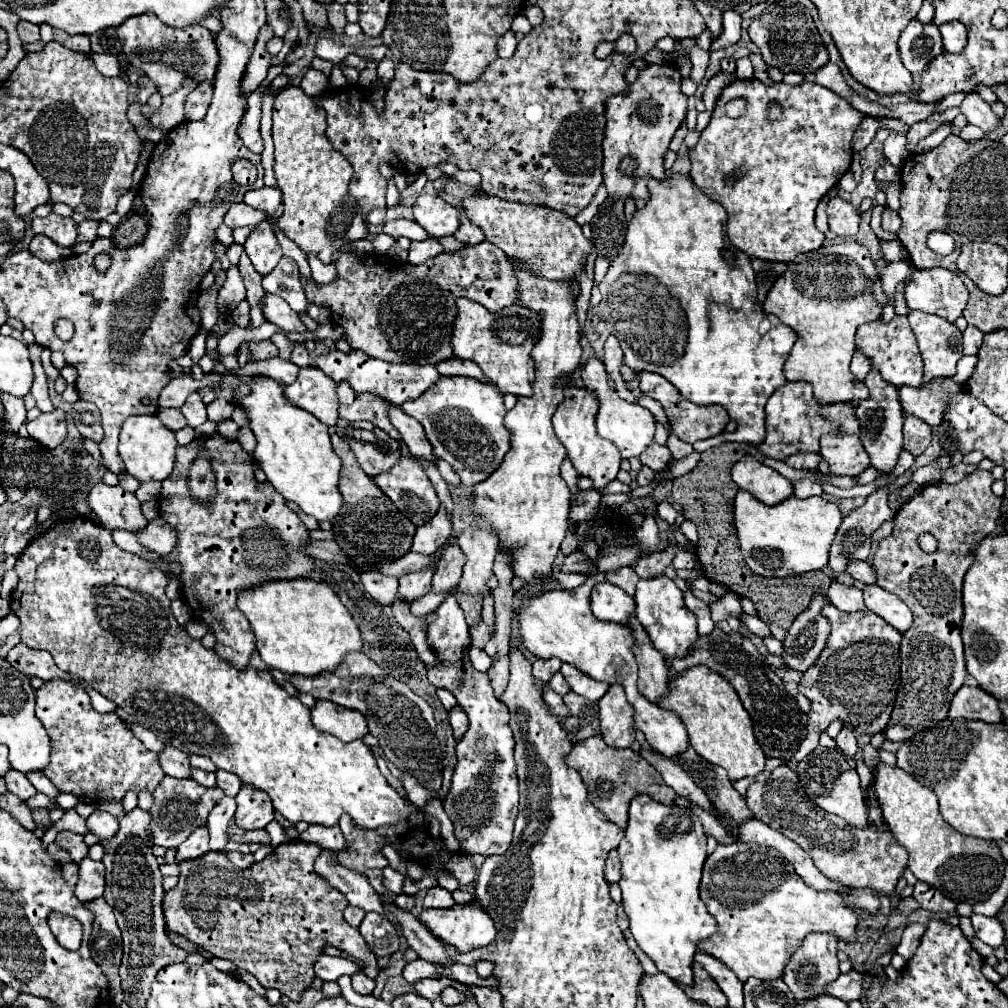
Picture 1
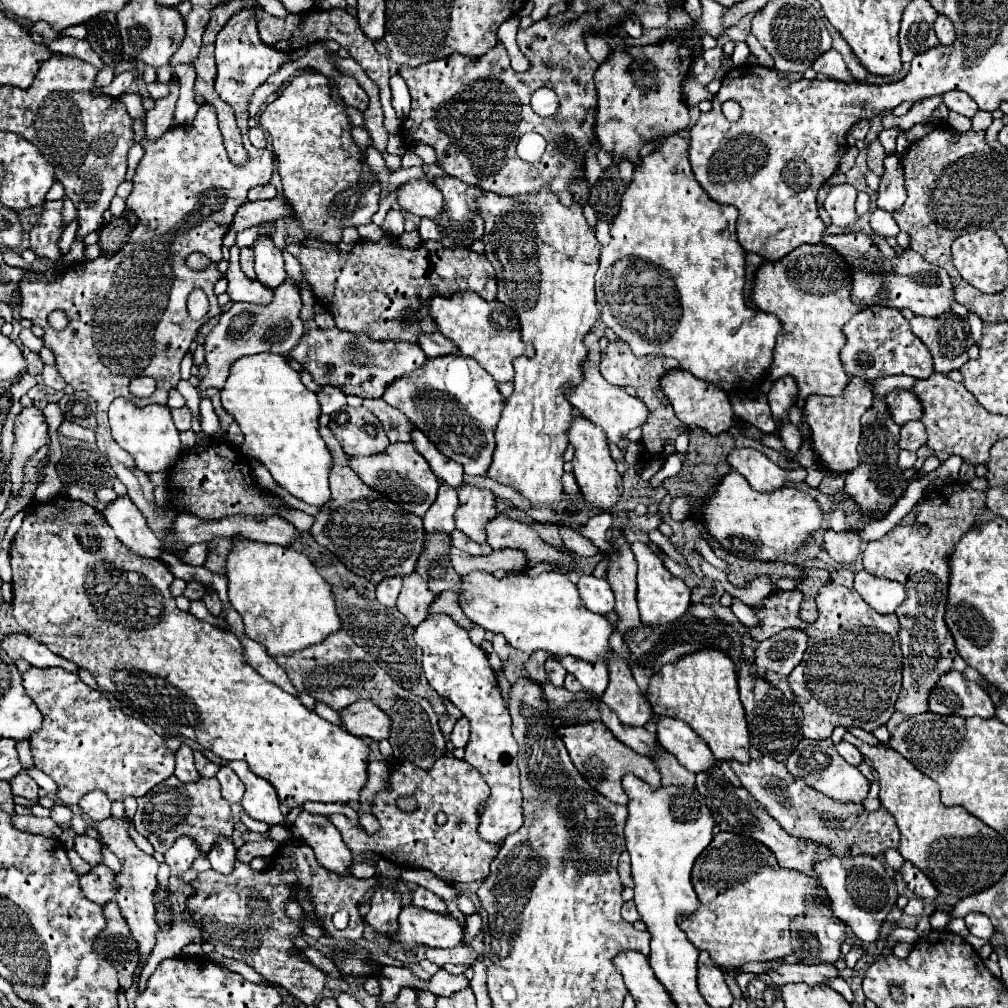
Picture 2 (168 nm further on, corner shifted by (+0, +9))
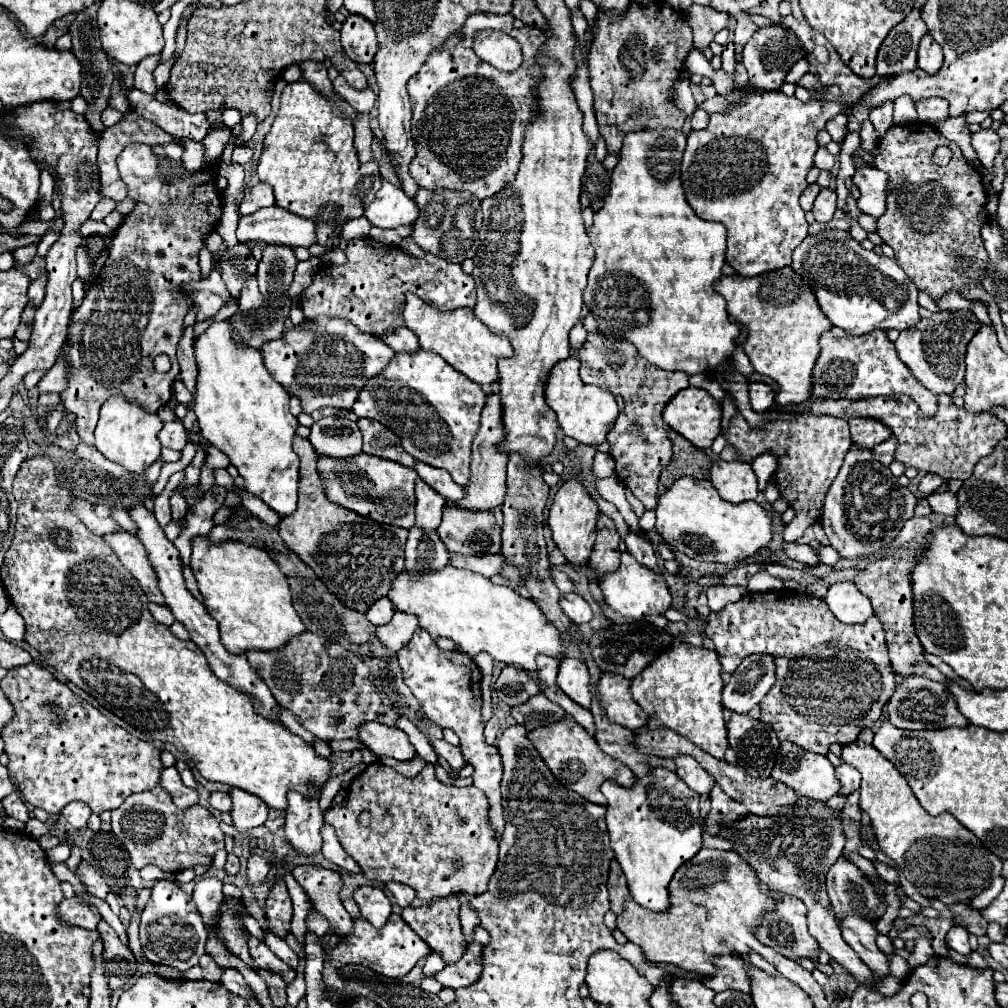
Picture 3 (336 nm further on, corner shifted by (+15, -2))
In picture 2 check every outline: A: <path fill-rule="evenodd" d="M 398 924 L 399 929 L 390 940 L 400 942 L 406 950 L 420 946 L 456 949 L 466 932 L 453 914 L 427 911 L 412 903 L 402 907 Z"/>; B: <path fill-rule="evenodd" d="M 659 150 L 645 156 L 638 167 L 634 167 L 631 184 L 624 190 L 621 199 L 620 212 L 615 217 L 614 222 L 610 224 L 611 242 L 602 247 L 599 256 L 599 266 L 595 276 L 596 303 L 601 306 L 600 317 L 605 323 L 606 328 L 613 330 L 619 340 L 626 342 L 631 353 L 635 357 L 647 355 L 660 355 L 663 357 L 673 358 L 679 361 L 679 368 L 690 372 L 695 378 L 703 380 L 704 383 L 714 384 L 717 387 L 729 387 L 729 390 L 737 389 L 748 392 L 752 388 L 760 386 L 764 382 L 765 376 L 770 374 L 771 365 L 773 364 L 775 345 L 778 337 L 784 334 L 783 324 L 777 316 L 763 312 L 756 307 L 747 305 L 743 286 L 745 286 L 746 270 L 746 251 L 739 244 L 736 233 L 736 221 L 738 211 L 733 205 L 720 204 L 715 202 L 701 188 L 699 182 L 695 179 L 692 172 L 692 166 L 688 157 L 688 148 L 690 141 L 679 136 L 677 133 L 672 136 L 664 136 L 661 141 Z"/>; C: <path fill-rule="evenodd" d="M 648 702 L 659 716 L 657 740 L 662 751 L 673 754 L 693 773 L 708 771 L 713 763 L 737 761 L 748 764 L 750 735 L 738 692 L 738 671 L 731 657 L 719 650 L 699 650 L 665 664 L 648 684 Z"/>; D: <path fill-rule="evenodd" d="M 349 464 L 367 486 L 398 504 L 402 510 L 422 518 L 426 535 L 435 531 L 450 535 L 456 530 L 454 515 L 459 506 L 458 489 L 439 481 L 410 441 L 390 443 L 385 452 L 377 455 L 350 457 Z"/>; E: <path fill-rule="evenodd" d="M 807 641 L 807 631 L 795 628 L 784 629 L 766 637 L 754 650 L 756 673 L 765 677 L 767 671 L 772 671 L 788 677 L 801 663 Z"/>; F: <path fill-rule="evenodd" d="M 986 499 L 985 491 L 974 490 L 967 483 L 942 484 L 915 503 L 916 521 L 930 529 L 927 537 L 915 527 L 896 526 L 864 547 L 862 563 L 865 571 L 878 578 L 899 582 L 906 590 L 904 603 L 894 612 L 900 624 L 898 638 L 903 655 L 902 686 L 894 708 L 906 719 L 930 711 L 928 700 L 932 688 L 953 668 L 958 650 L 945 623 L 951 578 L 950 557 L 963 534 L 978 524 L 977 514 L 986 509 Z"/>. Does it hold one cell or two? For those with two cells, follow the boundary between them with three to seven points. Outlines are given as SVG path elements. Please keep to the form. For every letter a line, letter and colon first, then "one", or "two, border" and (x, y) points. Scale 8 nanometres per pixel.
A: one
B: one
C: two, border (659, 716), (663, 714), (672, 715), (682, 719), (704, 741), (717, 761)
D: two, border (440, 481), (435, 498), (422, 516), (422, 519)
E: one
F: one

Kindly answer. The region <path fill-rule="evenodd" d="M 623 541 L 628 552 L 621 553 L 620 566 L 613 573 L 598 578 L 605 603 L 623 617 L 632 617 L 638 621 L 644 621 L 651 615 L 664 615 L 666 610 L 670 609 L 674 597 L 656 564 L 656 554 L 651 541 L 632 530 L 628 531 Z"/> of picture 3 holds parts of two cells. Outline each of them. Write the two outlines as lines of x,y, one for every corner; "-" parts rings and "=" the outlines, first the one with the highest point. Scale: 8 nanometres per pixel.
632,530
628,531
623,541
626,543
626,547
628,547
628,552
638,560
638,563
652,569
655,573
662,573
661,569
656,564
656,554
654,553
651,541
640,536
639,532
634,532
=
629,552
621,553
620,566
613,573
601,575
598,583
607,605
623,617
632,617
638,621
644,621
651,615
664,615
666,610
670,609
674,598
662,574
641,565

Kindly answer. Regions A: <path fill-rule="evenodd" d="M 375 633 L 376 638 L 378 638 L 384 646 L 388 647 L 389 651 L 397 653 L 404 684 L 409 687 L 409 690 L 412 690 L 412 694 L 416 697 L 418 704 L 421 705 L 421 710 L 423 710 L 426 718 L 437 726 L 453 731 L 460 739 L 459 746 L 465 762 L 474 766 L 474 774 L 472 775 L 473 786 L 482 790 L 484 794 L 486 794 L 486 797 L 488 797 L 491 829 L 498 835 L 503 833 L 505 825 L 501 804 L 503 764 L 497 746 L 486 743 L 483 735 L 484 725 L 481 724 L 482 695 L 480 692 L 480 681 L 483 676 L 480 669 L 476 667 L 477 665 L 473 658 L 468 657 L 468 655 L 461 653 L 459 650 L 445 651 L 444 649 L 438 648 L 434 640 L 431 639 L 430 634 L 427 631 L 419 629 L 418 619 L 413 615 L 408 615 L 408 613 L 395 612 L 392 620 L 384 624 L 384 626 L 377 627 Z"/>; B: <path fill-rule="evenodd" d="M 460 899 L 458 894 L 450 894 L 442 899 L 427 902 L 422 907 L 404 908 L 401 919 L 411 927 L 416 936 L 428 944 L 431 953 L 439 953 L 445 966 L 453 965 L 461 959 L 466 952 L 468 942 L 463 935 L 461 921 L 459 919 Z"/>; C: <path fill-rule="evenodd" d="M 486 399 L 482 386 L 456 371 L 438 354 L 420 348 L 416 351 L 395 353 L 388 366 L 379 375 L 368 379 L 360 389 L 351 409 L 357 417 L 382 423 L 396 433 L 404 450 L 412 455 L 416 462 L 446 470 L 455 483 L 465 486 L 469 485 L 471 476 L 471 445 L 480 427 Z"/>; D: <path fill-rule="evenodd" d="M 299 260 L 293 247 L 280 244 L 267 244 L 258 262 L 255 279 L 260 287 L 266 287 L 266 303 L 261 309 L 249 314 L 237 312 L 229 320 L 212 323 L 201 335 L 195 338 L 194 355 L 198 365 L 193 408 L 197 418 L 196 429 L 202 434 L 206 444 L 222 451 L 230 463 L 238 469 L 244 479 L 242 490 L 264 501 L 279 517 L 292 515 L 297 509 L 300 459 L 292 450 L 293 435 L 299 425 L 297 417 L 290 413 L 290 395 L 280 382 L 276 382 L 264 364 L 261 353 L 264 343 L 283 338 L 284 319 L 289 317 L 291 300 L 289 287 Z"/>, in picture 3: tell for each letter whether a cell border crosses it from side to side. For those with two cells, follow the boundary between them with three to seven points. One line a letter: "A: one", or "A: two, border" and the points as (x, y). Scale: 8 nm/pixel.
A: two, border (418, 629), (411, 635), (397, 654)
B: one
C: one
D: two, border (229, 320), (232, 336), (235, 339), (260, 350)

